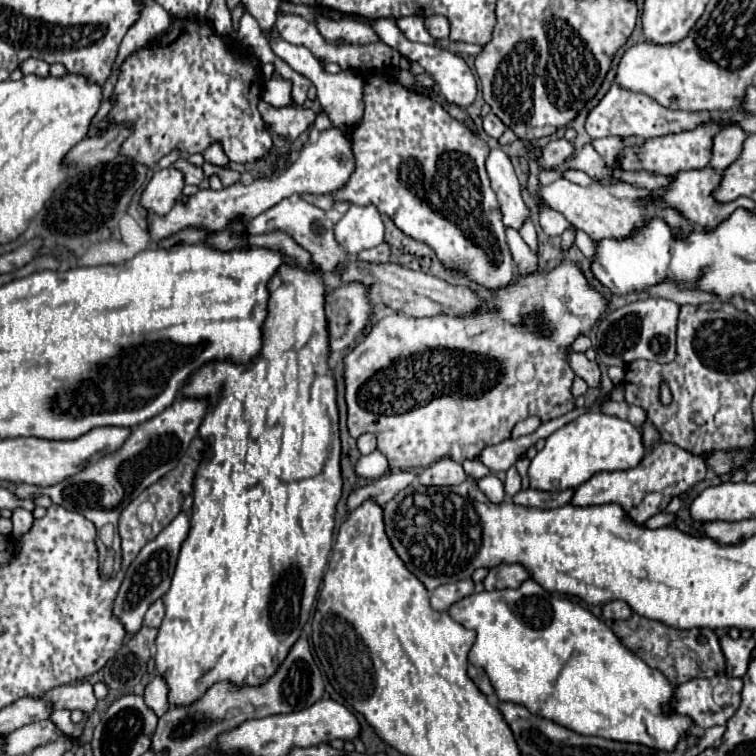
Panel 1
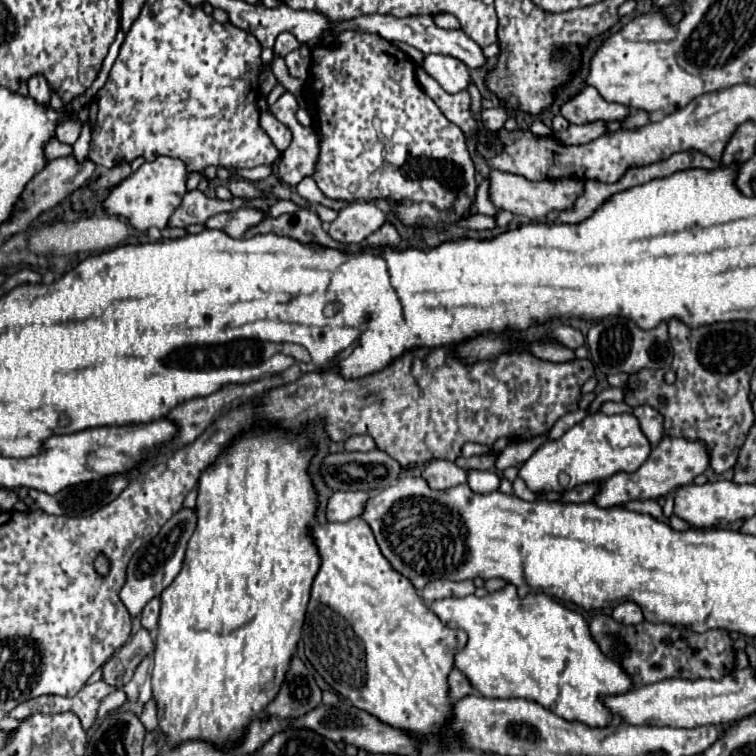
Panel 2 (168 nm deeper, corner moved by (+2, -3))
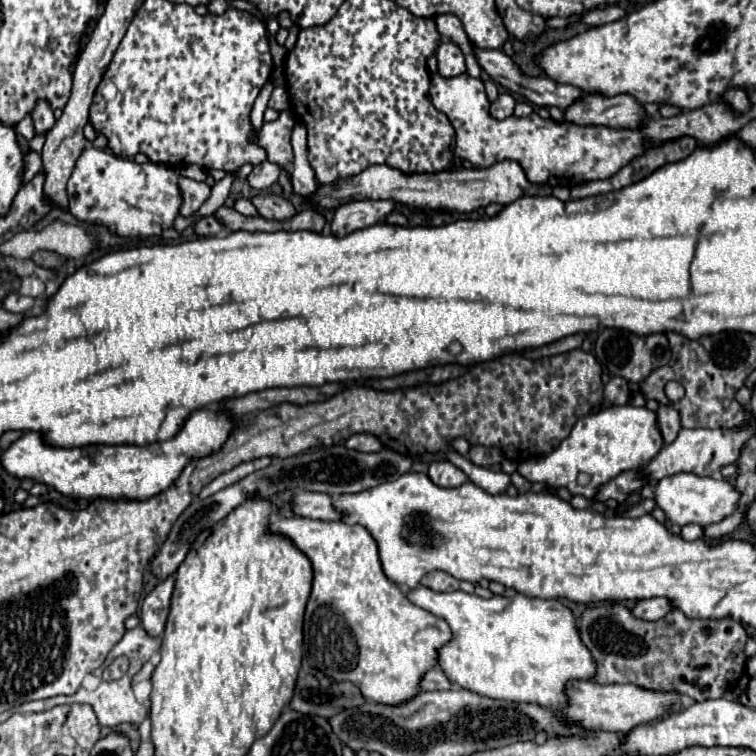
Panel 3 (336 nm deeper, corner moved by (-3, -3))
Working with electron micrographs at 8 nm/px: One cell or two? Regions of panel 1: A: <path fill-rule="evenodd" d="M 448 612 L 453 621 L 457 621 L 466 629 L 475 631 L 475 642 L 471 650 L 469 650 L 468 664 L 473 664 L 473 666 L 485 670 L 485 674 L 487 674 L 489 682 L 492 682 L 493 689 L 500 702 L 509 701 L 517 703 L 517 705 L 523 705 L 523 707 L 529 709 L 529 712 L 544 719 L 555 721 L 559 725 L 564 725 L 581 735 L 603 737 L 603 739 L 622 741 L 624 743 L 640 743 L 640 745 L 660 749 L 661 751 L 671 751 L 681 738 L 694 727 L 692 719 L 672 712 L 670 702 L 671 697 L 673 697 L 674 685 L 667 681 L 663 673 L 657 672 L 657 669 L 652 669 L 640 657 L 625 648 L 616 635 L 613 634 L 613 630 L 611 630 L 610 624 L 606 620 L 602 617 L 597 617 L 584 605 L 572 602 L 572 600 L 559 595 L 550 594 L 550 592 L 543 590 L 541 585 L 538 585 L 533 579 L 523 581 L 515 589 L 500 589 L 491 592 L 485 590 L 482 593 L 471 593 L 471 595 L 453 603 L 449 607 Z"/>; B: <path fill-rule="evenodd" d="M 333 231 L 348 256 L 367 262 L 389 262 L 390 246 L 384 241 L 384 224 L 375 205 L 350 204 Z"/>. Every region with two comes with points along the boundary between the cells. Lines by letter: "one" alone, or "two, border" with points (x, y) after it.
A: one
B: two, border (383, 240), (375, 246), (361, 250), (355, 256)

